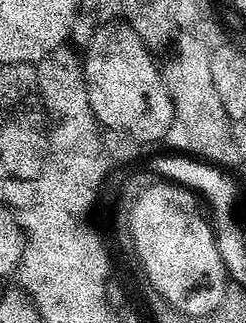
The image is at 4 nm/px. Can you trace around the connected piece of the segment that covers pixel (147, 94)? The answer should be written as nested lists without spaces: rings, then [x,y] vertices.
[[[120,22],[120,24],[107,24],[104,23],[102,26],[99,26],[95,32],[95,36],[92,37],[91,42],[85,48],[85,53],[87,53],[87,57],[84,55],[82,57],[82,68],[83,68],[83,76],[84,82],[87,84],[88,90],[88,102],[92,107],[92,112],[98,120],[99,124],[102,125],[104,129],[111,128],[110,131],[112,133],[117,132],[126,132],[128,136],[132,139],[141,141],[142,140],[159,140],[163,135],[166,134],[167,131],[170,130],[171,124],[174,125],[176,123],[175,118],[175,107],[173,106],[173,102],[171,101],[171,95],[169,94],[169,90],[167,89],[167,82],[164,76],[164,73],[161,71],[161,68],[158,68],[155,65],[155,60],[153,57],[152,49],[147,47],[145,41],[132,30],[131,25],[126,22]]]

